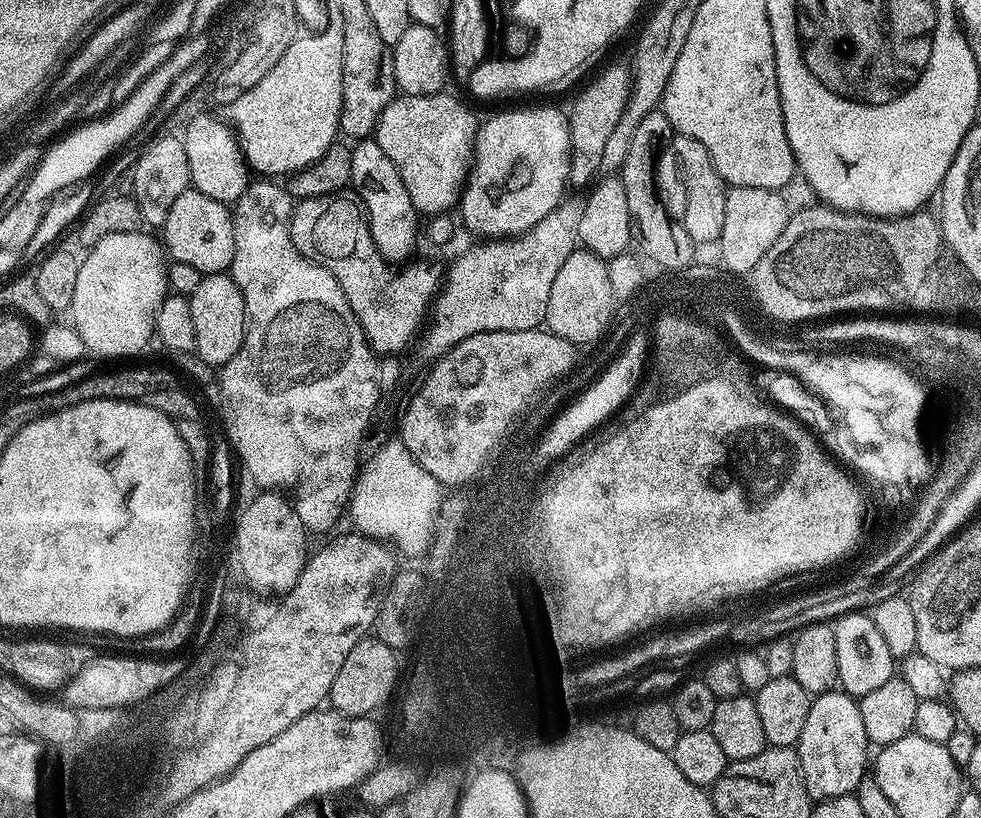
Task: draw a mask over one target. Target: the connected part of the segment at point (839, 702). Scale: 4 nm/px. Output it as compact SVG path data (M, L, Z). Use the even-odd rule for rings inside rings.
M831 690L817 695L813 699L810 706L810 714L806 714L806 726L802 729L802 738L798 738L798 742L794 746L797 756L797 762L800 766L801 780L805 784L805 790L808 791L808 795L811 796L813 801L819 802L822 800L833 800L839 796L851 796L855 793L856 788L860 785L861 780L865 777L864 767L869 767L870 764L870 745L866 738L866 728L862 726L862 716L860 714L860 705L853 697L849 696L847 692L843 690Z

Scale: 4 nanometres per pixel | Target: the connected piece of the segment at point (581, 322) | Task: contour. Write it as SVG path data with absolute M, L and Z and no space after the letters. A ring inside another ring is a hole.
M577 250L562 262L562 270L554 278L554 286L550 286L550 302L546 302L544 324L547 331L554 333L558 338L571 337L572 340L593 341L593 337L601 337L609 327L605 313L614 312L614 293L608 281L608 264L587 250Z

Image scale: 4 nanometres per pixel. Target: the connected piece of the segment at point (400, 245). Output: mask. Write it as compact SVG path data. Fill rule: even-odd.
M365 138L352 148L351 187L356 188L355 195L366 213L368 229L378 251L388 262L407 261L407 256L416 244L418 213L414 202L410 202L410 194L406 194L406 186L402 186L402 178L394 162L386 158L382 146L378 146L375 138Z

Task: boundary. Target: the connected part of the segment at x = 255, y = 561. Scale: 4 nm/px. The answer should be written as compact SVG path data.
M261 491L257 504L252 504L250 511L244 515L244 525L234 533L234 559L244 567L246 582L251 582L254 590L261 594L286 594L290 591L298 582L306 561L304 536L306 530L295 507L279 491Z

